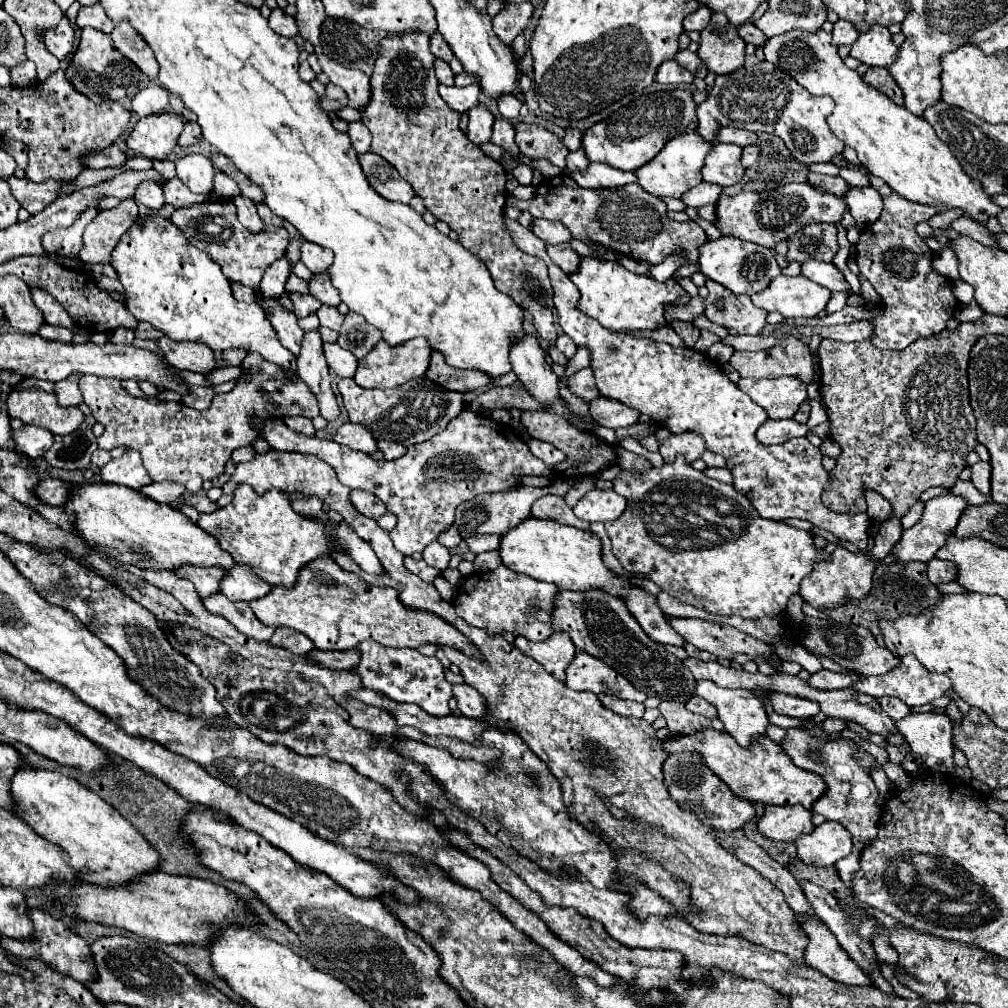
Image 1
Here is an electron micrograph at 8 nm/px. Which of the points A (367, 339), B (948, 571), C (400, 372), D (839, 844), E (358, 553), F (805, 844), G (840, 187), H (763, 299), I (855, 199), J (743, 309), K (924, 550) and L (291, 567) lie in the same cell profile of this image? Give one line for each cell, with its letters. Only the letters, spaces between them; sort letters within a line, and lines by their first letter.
A
B
C
D F
E L
G
H
I
J
K

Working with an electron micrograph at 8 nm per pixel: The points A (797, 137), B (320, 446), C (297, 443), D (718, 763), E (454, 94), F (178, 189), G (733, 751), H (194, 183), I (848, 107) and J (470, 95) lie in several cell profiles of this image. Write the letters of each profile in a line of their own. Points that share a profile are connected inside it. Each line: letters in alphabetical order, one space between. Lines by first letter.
A
B C
D G
E J
F
H
I

